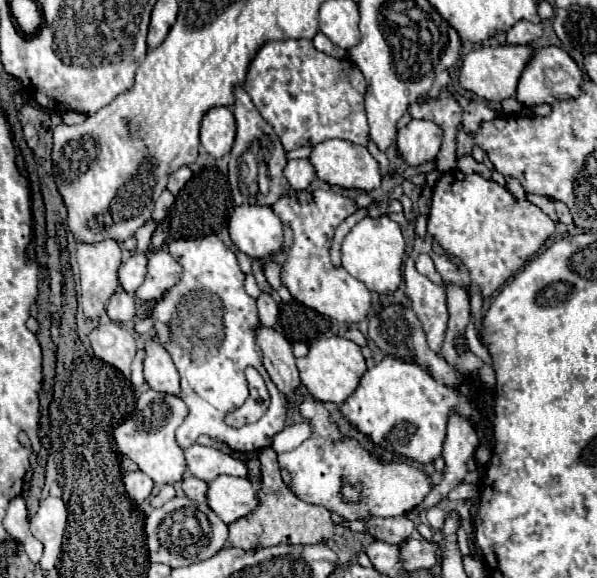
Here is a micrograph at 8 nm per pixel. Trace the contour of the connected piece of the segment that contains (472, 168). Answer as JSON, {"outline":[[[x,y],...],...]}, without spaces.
{"outline":[[[465,156],[465,158],[459,158],[457,160],[457,168],[461,170],[461,172],[465,172],[465,174],[481,174],[481,176],[485,176],[485,178],[489,178],[491,176],[491,172],[483,166],[483,164],[479,164],[479,162],[475,162],[471,156]]]}

